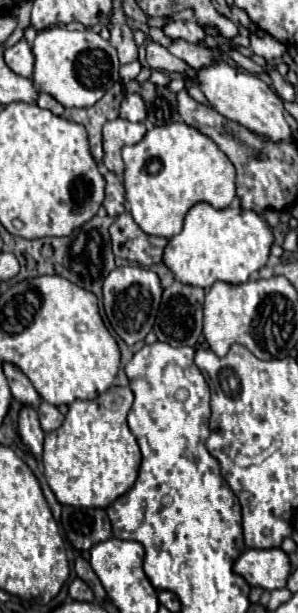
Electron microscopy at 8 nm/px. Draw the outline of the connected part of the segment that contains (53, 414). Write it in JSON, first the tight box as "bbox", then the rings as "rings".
{"bbox":[38,402,64,432],"rings":[[[42,402],[40,408],[38,408],[38,416],[40,416],[40,424],[42,424],[42,430],[44,432],[52,432],[54,428],[60,428],[62,426],[62,420],[64,420],[64,414],[48,404],[48,402]]]}

